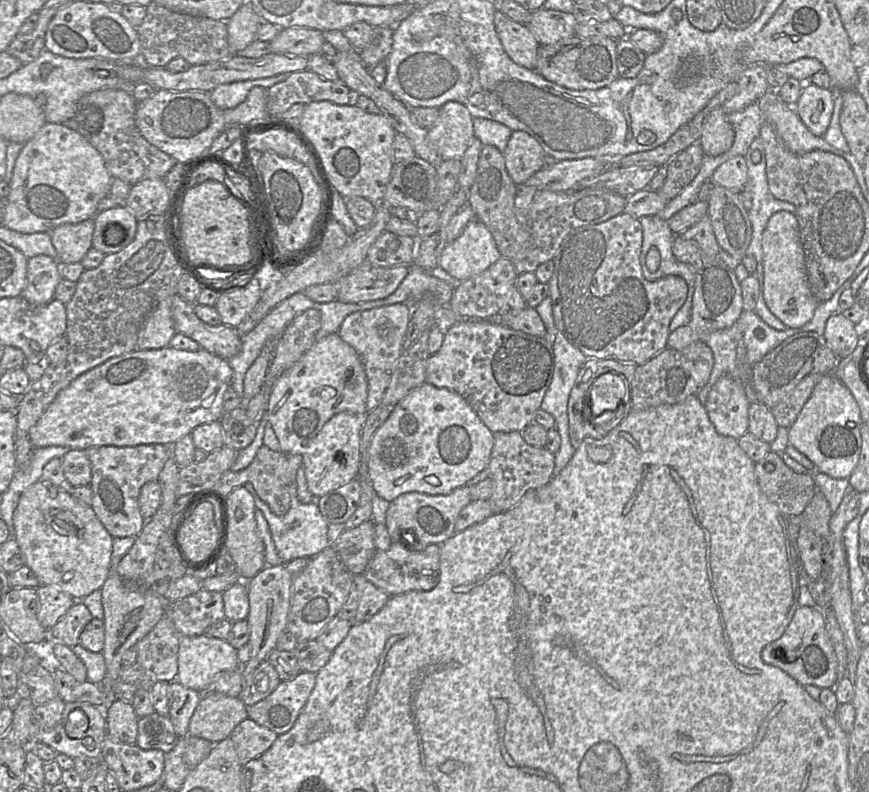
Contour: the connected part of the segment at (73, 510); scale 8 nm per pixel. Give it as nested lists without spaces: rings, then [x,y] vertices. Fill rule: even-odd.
[[[43,481],[32,484],[19,498],[13,513],[13,526],[13,537],[24,556],[24,565],[34,572],[40,585],[55,586],[75,600],[81,600],[101,589],[112,572],[113,537],[91,506],[61,488],[51,497],[49,486]]]

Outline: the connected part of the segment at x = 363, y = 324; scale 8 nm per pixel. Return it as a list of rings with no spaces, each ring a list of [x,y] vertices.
[[[397,303],[348,315],[338,334],[359,355],[367,378],[367,412],[372,411],[382,400],[400,356],[401,347],[411,318],[409,303]]]

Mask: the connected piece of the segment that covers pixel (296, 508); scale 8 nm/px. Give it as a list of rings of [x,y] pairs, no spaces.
[[[251,483],[244,484],[244,487],[253,496],[256,508],[261,510],[263,513],[269,525],[278,556],[284,564],[297,558],[311,557],[328,546],[333,545],[328,540],[327,531],[329,523],[324,519],[320,512],[318,500],[317,502],[307,504],[301,503],[297,498],[296,483],[292,483],[292,485],[290,485],[290,508],[283,516],[277,516],[270,510],[268,505],[260,499]]]

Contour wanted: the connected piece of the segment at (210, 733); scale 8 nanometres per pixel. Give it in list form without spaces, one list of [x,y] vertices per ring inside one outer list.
[[[216,692],[203,697],[189,724],[189,735],[218,743],[248,718],[248,707],[240,697]]]

